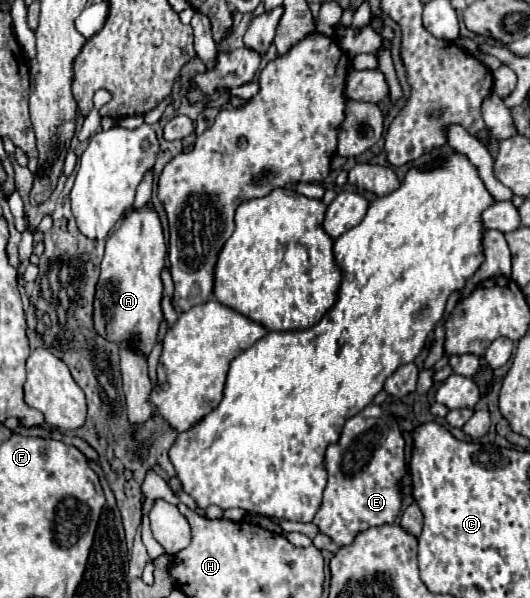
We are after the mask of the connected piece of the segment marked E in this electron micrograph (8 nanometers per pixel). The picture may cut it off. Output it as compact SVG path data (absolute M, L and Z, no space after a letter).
M368 405L364 411L358 415L350 417L342 429L342 435L336 443L328 445L324 465L328 471L328 485L324 489L322 497L322 507L318 509L314 517L314 525L322 533L326 533L336 545L348 545L356 537L356 533L374 527L374 525L386 525L386 523L396 523L400 507L402 507L402 479L408 473L406 459L404 459L404 437L400 433L398 423L390 413L386 413L378 405Z

